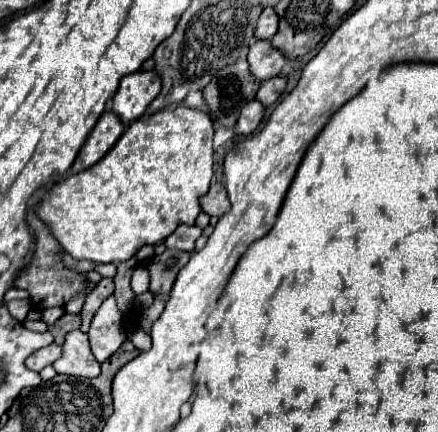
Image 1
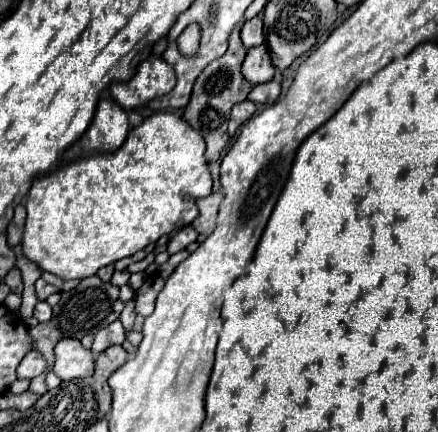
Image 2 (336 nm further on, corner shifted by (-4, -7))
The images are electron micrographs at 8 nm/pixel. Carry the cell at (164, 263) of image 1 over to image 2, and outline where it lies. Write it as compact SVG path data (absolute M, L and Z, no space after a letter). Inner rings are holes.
M158 275L148 277L148 279L144 281L144 285L136 291L136 313L144 315L144 317L152 313L154 303L156 303L156 297L158 297L158 293L162 291L164 283L166 283L166 281L164 281L162 277L158 277Z

